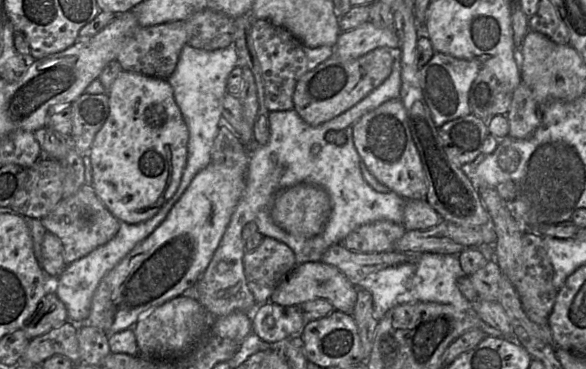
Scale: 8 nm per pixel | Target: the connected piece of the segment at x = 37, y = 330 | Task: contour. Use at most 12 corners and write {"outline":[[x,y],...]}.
{"outline":[[55,292],[43,297],[22,329],[31,340],[68,320]]}

